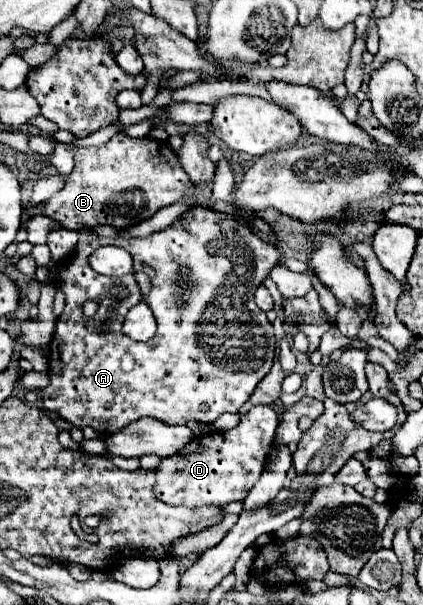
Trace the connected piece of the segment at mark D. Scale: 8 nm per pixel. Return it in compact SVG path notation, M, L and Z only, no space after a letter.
M258 405L242 417L238 427L192 439L182 451L166 457L158 465L154 487L156 497L170 505L184 505L192 509L202 505L222 507L232 501L242 501L266 467L276 427L278 413L270 405Z

